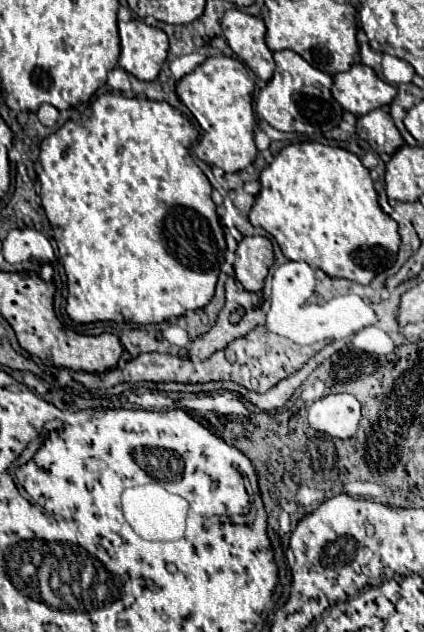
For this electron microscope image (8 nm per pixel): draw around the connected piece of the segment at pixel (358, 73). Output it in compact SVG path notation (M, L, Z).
M359 63L345 73L333 75L331 93L343 109L361 117L373 109L389 105L397 95L397 87L377 77L369 65Z

